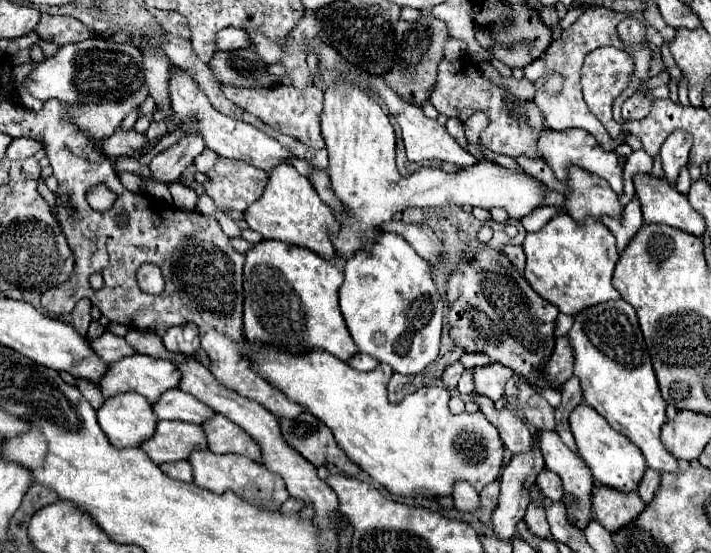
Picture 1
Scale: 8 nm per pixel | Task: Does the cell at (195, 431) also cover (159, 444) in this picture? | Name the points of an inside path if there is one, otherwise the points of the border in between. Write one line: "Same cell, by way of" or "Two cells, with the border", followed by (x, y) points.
Same cell, by way of (177, 434)

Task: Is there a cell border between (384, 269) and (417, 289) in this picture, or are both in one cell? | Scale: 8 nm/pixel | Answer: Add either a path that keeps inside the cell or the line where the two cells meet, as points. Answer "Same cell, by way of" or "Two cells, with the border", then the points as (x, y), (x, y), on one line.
Same cell, by way of (396, 283), (413, 295)

